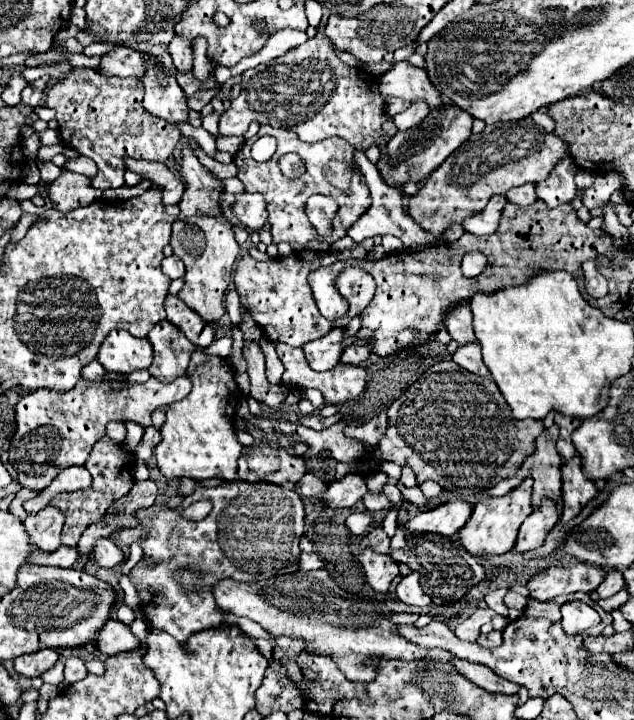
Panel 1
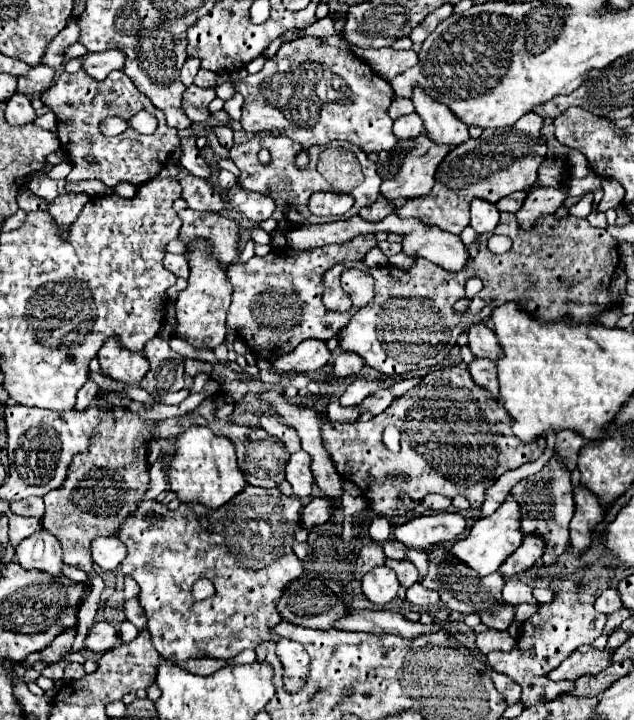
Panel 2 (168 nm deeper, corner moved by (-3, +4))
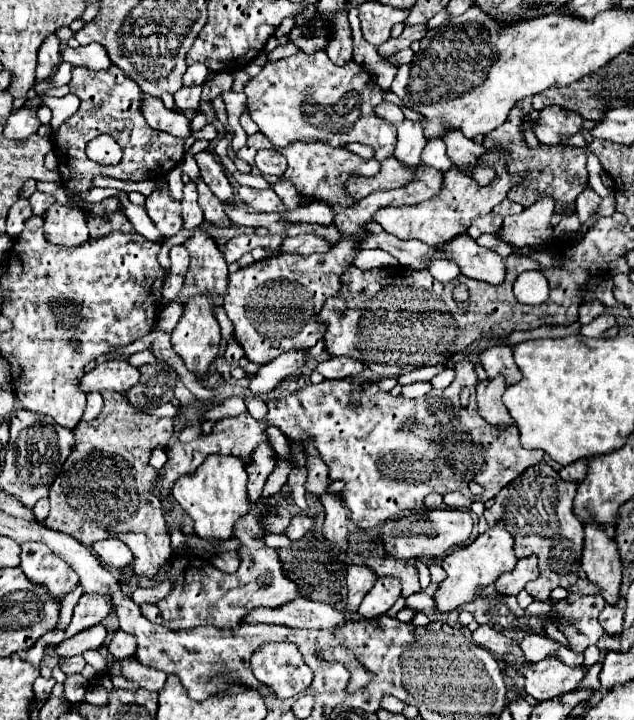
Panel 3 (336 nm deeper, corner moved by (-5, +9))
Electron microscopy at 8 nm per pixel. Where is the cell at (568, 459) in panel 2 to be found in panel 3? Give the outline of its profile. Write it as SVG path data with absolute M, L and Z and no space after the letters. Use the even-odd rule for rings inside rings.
M574 461L572 465L566 465L560 469L560 477L572 479L572 481L582 481L586 475L586 467L588 467L588 461Z

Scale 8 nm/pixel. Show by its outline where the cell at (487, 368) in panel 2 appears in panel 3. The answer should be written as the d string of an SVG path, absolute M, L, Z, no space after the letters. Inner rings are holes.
M504 377L484 379L484 381L478 381L478 385L476 385L478 409L480 409L480 415L488 423L494 423L494 425L510 425L510 423L514 423L508 409L502 403L504 389L506 389Z

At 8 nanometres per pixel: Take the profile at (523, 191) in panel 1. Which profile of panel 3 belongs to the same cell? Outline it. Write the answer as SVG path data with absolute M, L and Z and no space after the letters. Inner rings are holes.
M504 199L500 205L496 205L494 213L502 215L502 217L508 217L508 215L516 215L516 213L520 213L522 209L524 209L524 207L522 207L520 203L514 203L514 201L510 201L510 199Z

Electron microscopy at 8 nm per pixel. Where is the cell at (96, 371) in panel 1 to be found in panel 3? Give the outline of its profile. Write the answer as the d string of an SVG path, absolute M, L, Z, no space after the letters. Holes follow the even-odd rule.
M88 393L88 403L86 403L86 409L84 409L82 419L84 421L90 421L90 419L98 417L100 409L102 409L102 395L100 393Z

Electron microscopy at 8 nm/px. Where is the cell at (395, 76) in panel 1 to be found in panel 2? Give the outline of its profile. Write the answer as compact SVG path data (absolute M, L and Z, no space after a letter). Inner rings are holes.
M414 88L412 102L414 102L416 114L422 118L424 126L426 126L426 136L432 142L456 148L470 140L466 124L458 122L458 118L454 118L454 114L450 114L448 106L434 102L434 98L430 98L422 88Z

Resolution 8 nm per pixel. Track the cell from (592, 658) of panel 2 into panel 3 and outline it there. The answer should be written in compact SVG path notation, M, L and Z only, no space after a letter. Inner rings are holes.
M548 657L540 663L520 667L520 673L526 677L526 693L538 701L546 701L576 689L586 675L586 667L568 667L554 657Z

